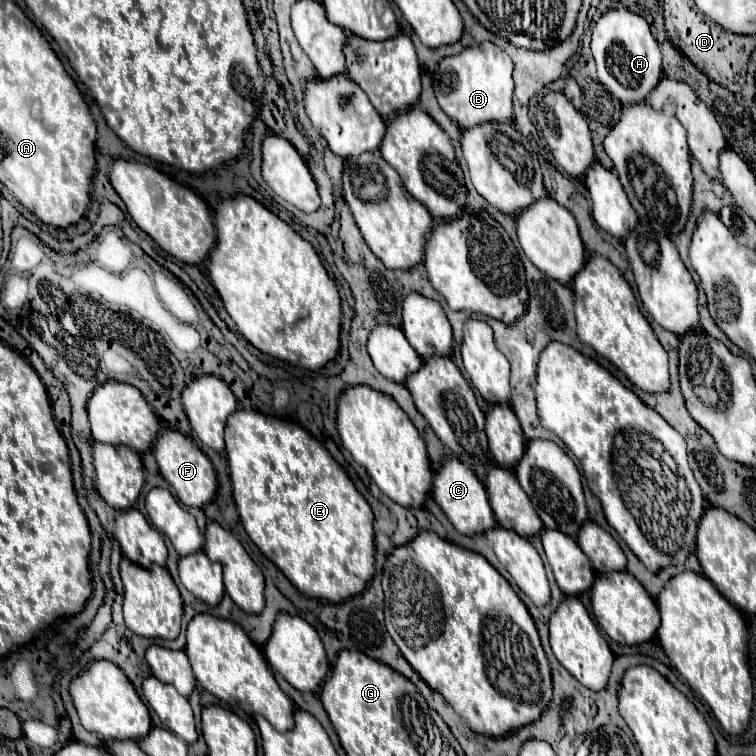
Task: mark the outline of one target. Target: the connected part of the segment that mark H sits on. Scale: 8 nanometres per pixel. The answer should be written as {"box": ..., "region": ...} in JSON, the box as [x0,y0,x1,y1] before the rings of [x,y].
{"box":[592,8,662,104],"region":[[[628,8],[608,10],[600,16],[592,30],[592,56],[598,66],[600,84],[604,84],[622,104],[644,102],[662,78],[660,48],[650,32],[650,24]]]}

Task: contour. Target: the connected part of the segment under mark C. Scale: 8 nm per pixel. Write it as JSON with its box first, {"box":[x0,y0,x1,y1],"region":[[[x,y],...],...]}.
{"box":[432,458,496,536],"region":[[[458,458],[442,460],[442,464],[438,466],[438,470],[434,472],[434,478],[432,478],[432,496],[460,534],[472,536],[472,534],[486,532],[492,526],[496,526],[496,518],[494,518],[494,512],[488,504],[484,484]]]}

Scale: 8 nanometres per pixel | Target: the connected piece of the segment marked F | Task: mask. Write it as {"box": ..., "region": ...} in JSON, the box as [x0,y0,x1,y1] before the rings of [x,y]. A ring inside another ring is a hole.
{"box":[152,428,218,508],"region":[[[172,428],[162,430],[158,434],[154,446],[152,446],[152,452],[154,452],[154,458],[158,462],[162,478],[174,488],[176,496],[180,498],[180,502],[184,506],[198,506],[200,508],[200,506],[204,506],[206,502],[210,502],[214,498],[216,486],[218,486],[214,466],[202,454],[202,450],[198,446],[194,446],[192,440],[186,438],[182,432],[176,432]]]}

